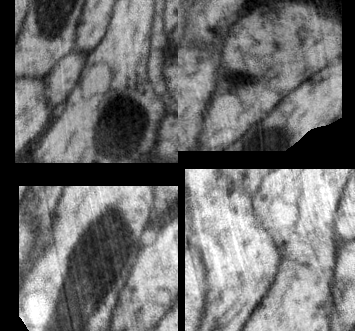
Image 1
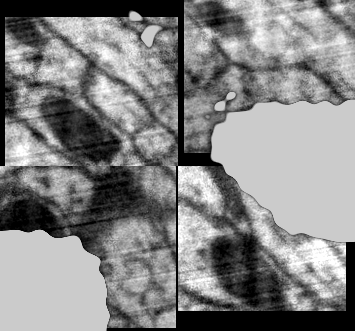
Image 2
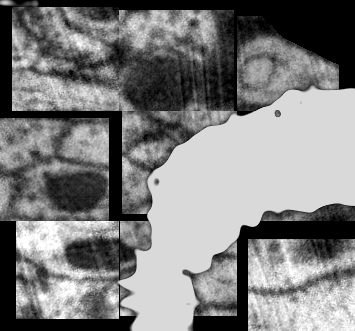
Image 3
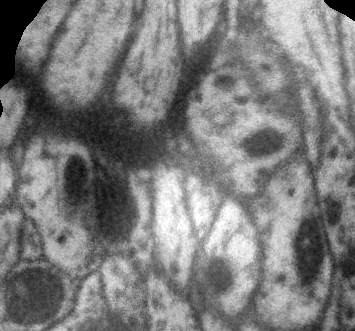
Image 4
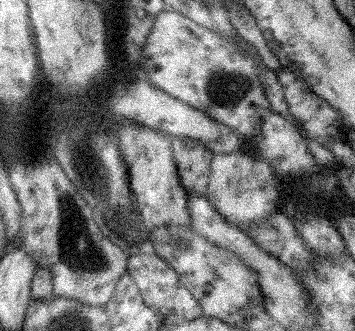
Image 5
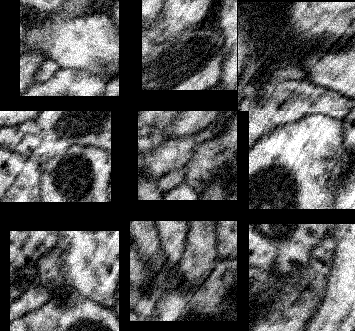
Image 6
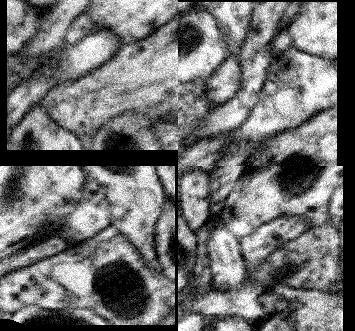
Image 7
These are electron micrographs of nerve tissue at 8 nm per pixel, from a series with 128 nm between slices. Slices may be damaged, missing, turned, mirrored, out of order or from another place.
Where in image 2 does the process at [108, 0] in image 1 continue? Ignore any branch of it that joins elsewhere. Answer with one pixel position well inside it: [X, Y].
[117, 104]

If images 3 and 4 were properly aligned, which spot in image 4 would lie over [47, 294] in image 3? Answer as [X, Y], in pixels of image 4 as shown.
[345, 321]

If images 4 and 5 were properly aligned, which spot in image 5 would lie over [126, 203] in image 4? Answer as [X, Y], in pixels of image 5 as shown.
[120, 217]

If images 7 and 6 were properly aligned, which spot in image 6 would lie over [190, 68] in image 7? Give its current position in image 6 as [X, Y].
[196, 85]

